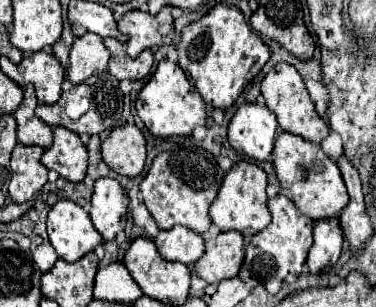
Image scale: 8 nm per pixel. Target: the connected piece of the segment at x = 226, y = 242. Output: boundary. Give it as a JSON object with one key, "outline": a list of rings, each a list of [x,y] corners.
{"outline":[[[221,232],[217,238],[205,242],[205,254],[195,266],[207,284],[219,284],[225,278],[237,276],[243,258],[243,236],[239,232]]]}

